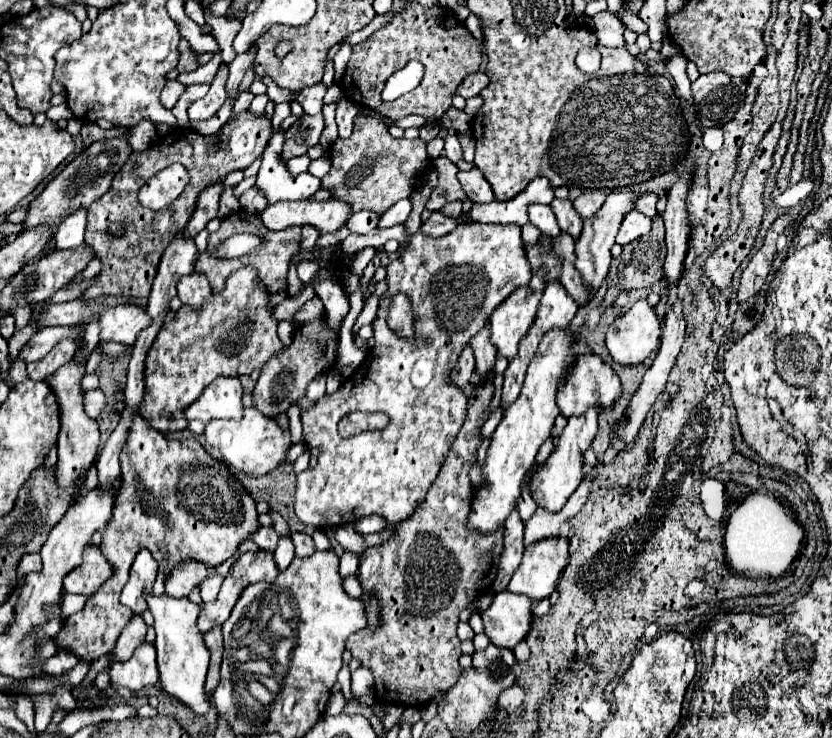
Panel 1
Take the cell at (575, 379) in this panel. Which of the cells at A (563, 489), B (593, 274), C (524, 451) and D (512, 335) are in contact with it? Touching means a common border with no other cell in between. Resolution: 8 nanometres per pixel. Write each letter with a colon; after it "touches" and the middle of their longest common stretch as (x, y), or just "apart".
A: touches (585, 411)
B: apart
C: touches (560, 383)
D: apart

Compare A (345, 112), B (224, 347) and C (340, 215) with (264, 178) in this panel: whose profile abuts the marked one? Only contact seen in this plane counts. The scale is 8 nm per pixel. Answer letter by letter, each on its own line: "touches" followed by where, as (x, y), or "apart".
A: apart
B: apart
C: touches (288, 200)

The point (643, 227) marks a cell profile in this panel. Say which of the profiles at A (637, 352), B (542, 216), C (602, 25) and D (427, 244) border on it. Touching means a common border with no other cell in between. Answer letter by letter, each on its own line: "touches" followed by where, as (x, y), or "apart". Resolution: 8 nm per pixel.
A: apart
B: apart
C: apart
D: apart

